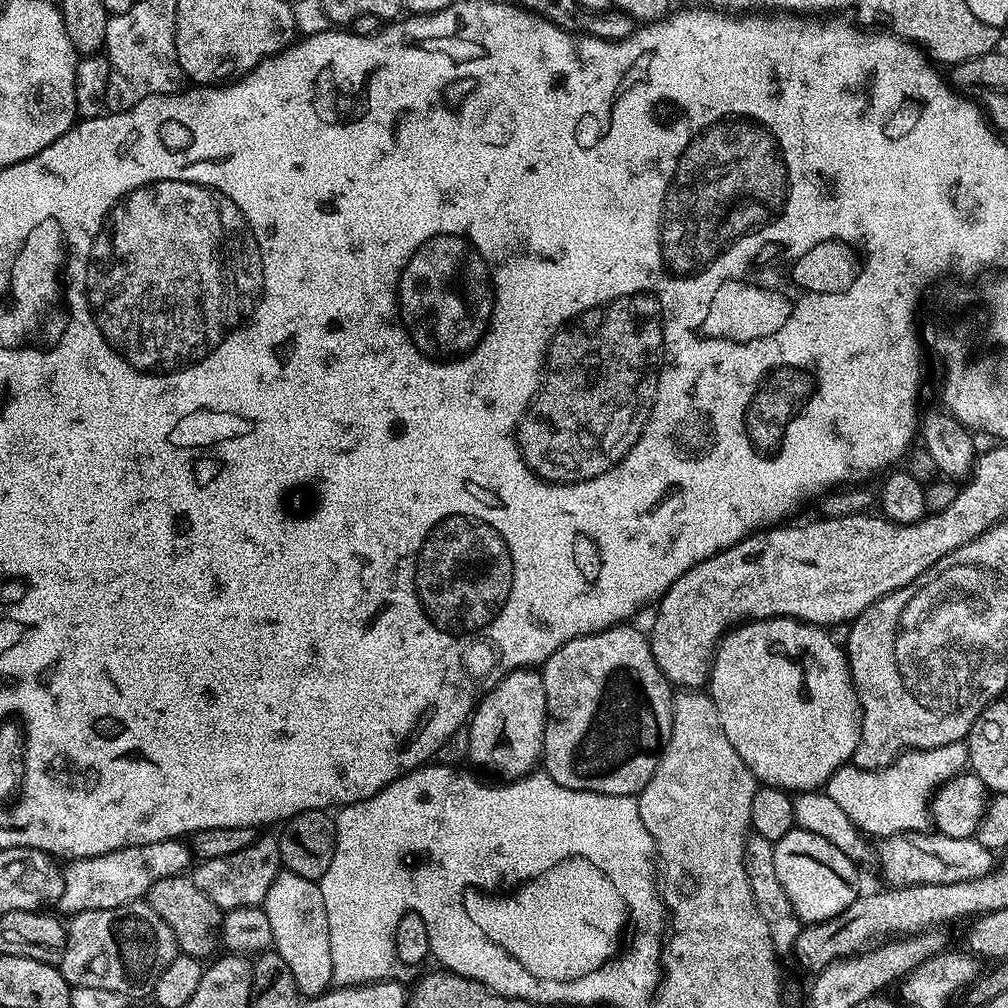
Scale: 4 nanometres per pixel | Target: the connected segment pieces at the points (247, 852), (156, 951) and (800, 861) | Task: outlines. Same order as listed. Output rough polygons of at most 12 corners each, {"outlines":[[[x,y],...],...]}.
{"outlines":[[[263,833],[190,874],[217,908],[257,907],[282,868]],[[144,900],[87,908],[58,967],[73,988],[148,998],[178,954]],[[794,827],[772,849],[805,925],[858,895],[857,861]]]}

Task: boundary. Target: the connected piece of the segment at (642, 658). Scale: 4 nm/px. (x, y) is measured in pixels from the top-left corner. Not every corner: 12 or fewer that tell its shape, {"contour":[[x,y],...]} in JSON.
{"contour":[[621,622],[542,665],[542,768],[639,797],[674,688]]}

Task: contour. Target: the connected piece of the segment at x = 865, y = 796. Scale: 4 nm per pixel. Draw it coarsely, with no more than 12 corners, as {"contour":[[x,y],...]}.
{"contour":[[967,743],[841,770],[826,791],[869,837],[923,832]]}

